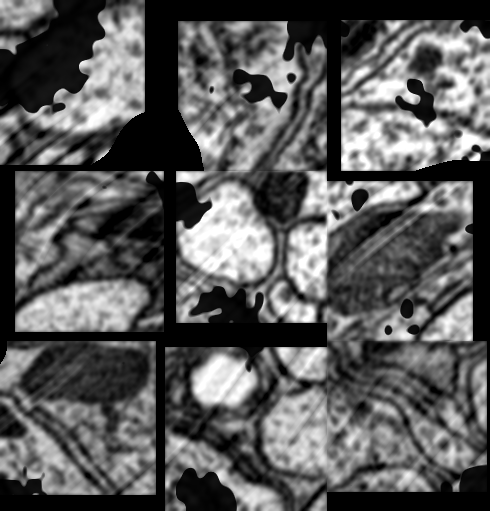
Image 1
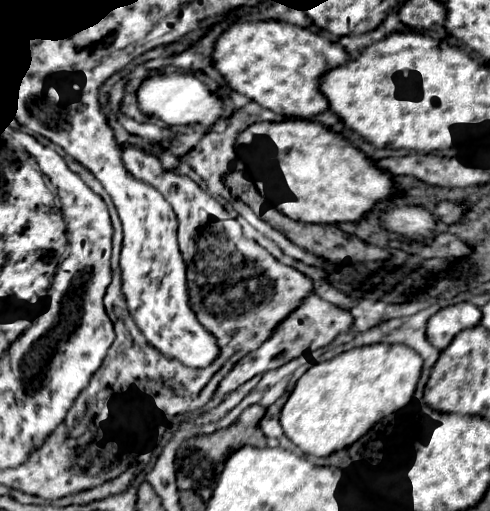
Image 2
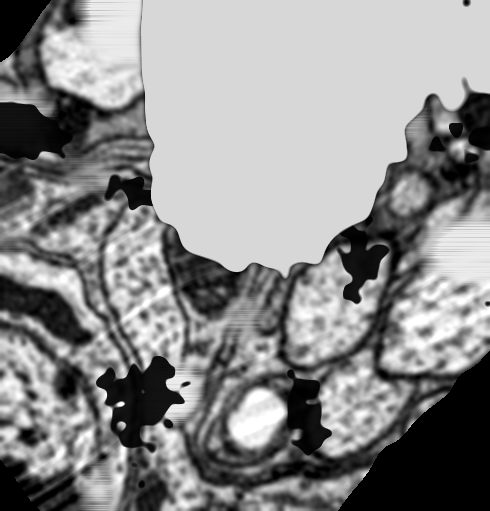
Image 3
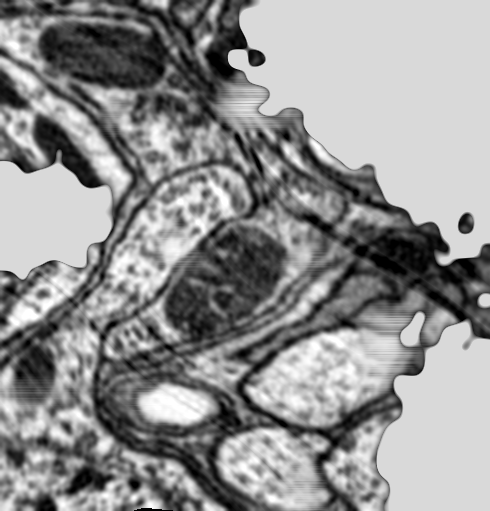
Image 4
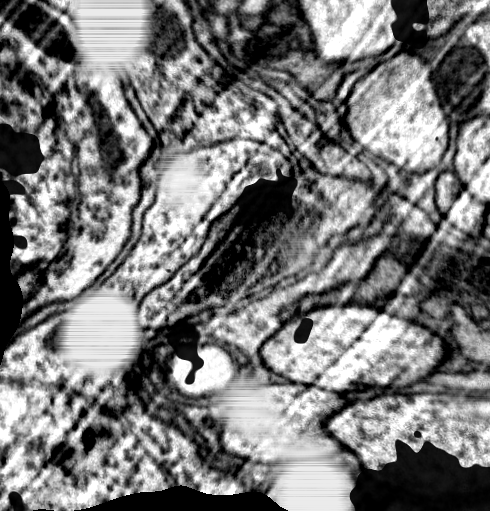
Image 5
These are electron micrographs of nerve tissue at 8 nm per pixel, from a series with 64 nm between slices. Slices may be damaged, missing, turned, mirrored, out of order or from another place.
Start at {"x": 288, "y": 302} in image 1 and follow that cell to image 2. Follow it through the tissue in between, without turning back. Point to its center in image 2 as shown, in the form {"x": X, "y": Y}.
{"x": 442, "y": 325}

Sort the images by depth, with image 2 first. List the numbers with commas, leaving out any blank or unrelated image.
2, 3, 4, 5, 1

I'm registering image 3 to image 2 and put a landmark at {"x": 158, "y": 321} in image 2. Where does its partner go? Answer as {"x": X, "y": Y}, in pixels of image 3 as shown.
{"x": 130, "y": 255}

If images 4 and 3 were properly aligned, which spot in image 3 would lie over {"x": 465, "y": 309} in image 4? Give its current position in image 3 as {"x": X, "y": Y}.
{"x": 416, "y": 151}

